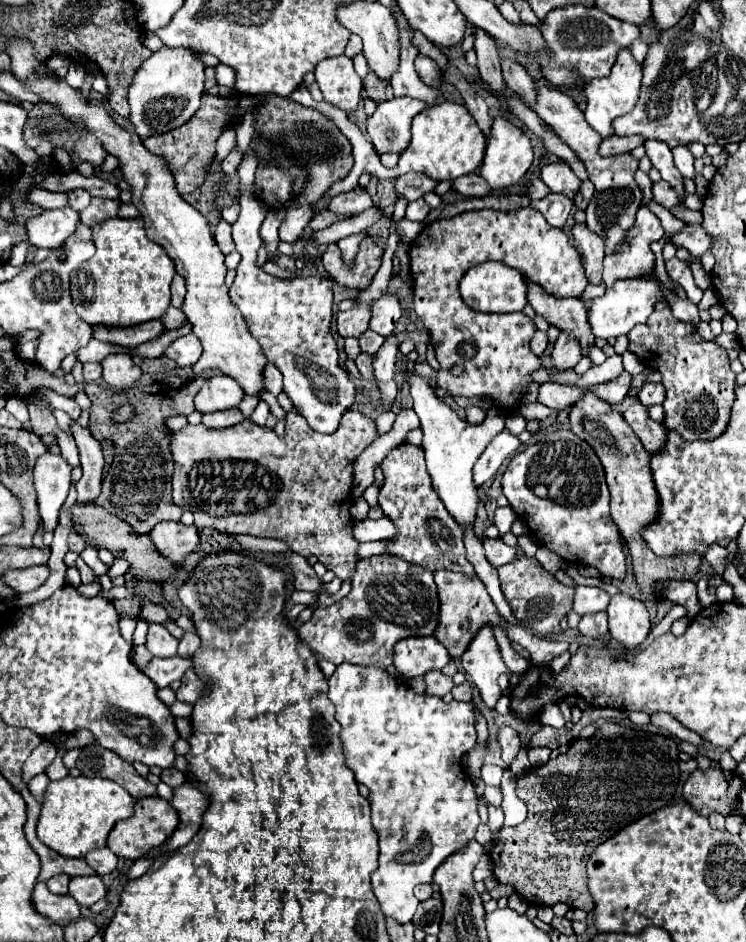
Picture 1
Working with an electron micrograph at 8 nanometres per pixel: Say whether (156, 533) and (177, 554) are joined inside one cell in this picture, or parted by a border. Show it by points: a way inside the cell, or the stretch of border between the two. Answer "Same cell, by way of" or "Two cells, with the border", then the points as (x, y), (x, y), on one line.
Same cell, by way of (167, 544)

